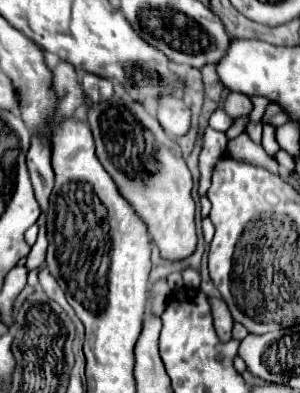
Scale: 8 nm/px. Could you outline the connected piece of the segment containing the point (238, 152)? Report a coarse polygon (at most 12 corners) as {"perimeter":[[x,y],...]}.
{"perimeter":[[246,132],[228,142],[236,160],[280,174],[276,158]]}

